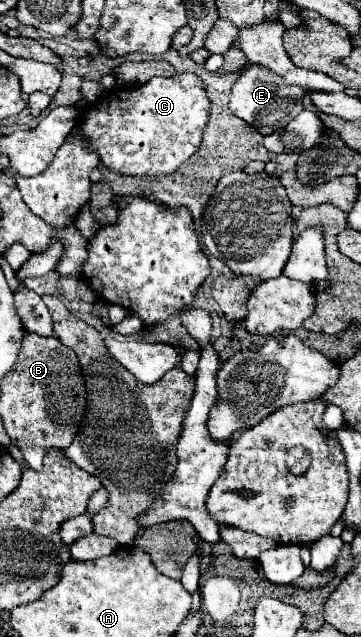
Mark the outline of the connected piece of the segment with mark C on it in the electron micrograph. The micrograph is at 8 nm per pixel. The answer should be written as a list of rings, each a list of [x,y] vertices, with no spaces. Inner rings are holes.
[[[193,73],[175,77],[153,77],[137,89],[115,87],[107,97],[91,103],[77,129],[91,141],[101,163],[121,175],[167,175],[189,159],[201,143],[203,129],[209,121],[209,99],[203,81]]]

